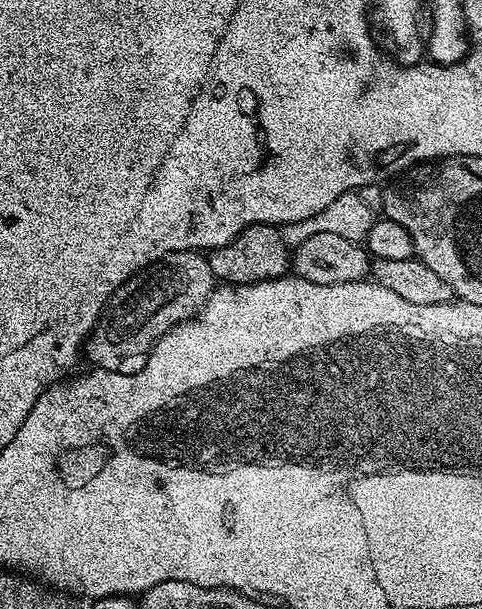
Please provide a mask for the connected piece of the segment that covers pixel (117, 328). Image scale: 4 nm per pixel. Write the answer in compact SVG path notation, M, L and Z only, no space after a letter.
M184 250L163 256L128 278L112 294L101 319L85 339L84 357L89 357L98 370L135 373L156 342L171 328L200 312L214 289L211 264L204 253Z

